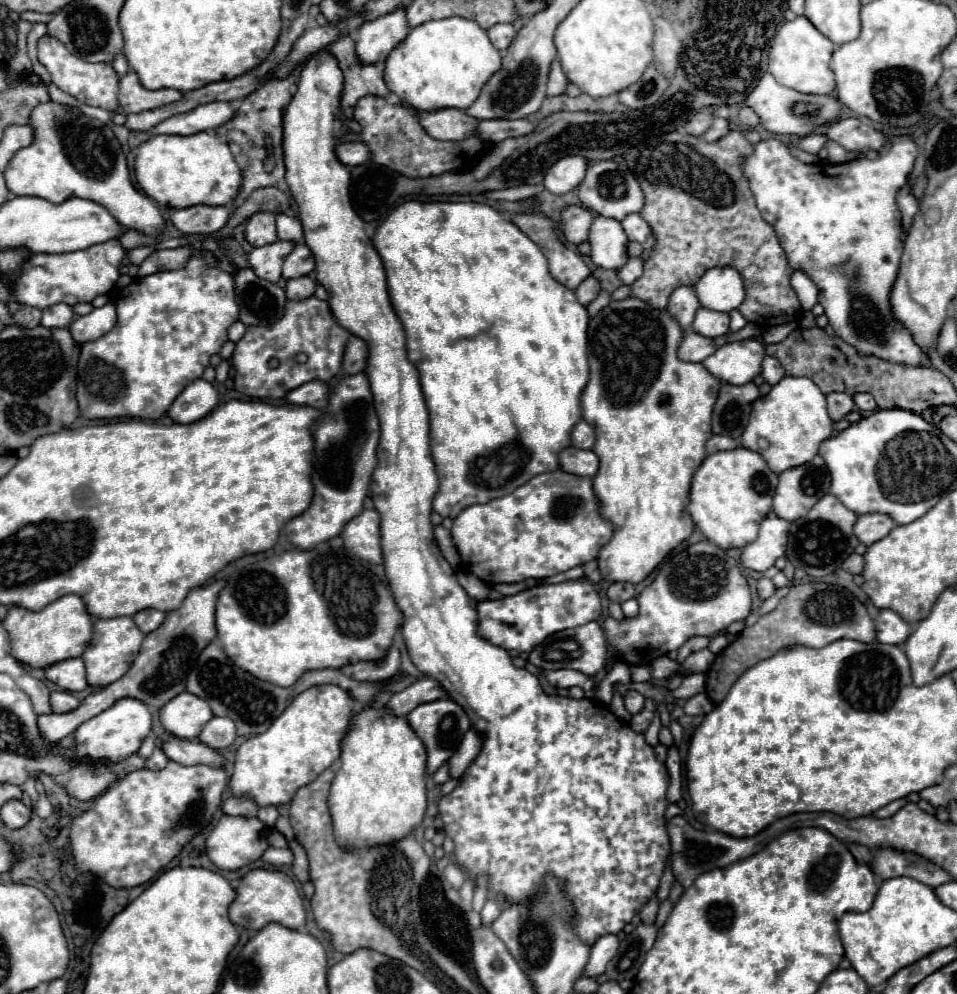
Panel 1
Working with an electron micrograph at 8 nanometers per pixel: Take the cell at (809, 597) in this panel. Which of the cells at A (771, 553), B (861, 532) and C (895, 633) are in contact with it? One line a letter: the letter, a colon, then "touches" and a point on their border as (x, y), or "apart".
A: apart
B: apart
C: touches (875, 628)

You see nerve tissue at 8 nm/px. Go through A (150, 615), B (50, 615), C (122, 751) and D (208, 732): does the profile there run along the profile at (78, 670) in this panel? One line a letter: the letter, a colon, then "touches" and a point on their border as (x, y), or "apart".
A: apart
B: touches (60, 661)
C: apart
D: apart

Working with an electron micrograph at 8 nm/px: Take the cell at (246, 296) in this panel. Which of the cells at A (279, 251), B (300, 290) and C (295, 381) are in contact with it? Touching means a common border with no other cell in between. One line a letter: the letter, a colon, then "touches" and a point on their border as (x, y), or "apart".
A: touches (262, 277)
B: touches (284, 291)
C: touches (274, 322)

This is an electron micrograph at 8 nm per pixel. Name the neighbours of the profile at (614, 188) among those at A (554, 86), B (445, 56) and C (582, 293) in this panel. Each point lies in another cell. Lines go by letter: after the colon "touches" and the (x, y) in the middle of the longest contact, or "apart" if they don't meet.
A: apart
B: apart
C: apart

